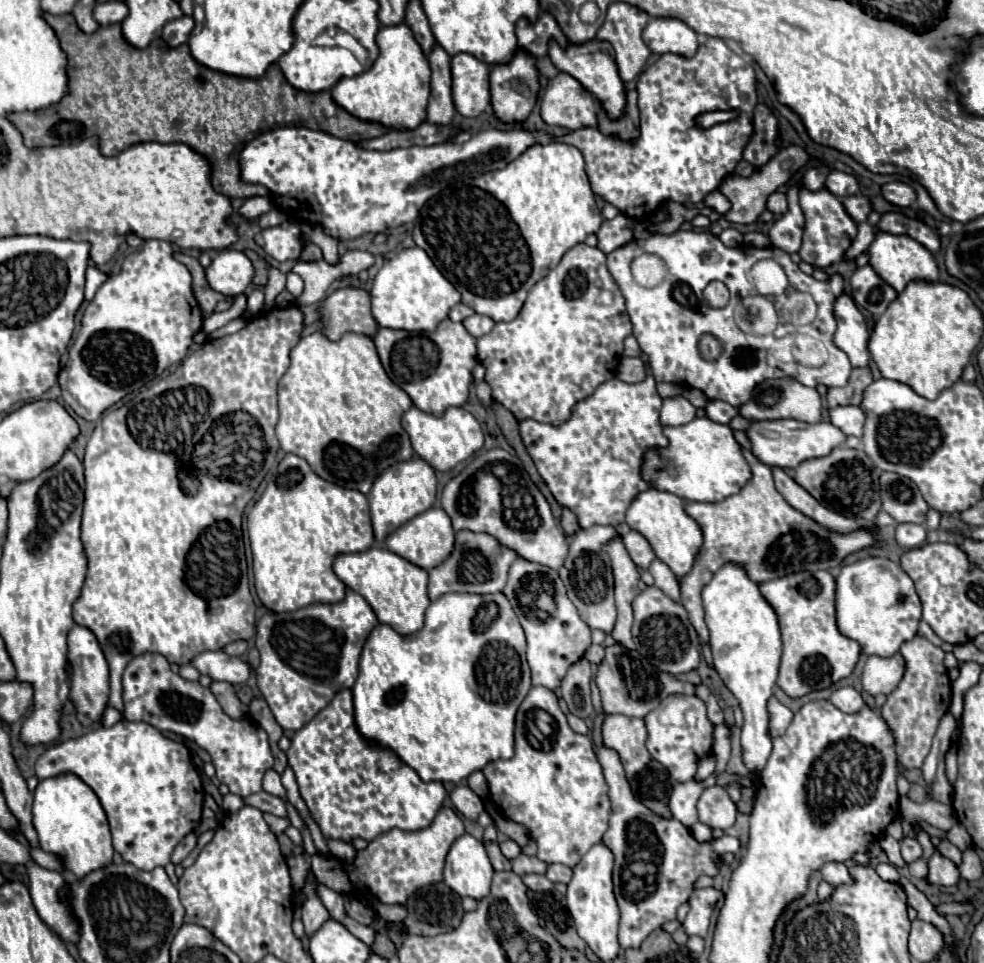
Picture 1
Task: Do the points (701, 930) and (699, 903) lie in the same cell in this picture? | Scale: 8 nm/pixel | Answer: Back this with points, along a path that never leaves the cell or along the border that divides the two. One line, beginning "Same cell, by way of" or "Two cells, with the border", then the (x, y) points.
Same cell, by way of (701, 917)

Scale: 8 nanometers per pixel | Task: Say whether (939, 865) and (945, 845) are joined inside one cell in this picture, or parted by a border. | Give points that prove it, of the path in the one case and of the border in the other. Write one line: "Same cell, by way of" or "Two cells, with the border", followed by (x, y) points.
Two cells, with the border (934, 848), (941, 855), (947, 857), (947, 859), (951, 859), (959, 867)

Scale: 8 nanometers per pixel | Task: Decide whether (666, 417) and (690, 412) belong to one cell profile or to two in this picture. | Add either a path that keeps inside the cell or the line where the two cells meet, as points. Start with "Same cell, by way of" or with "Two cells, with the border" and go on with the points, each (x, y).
Same cell, by way of (678, 418)

